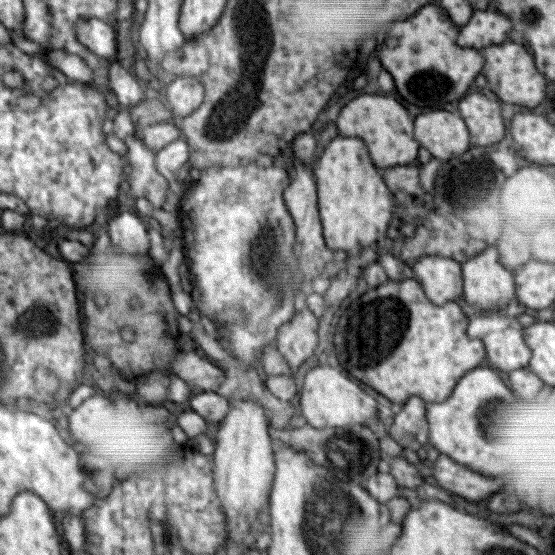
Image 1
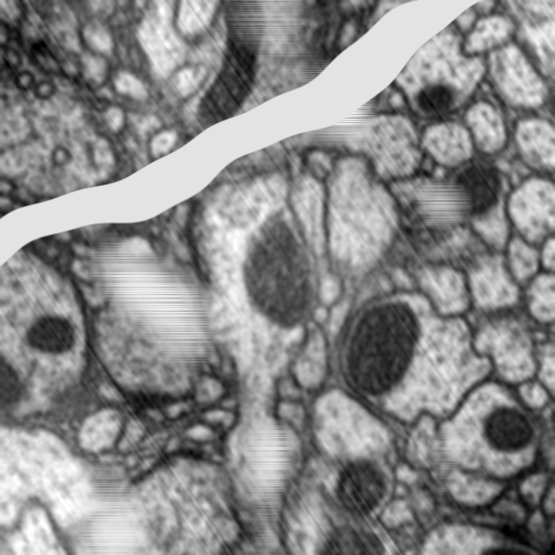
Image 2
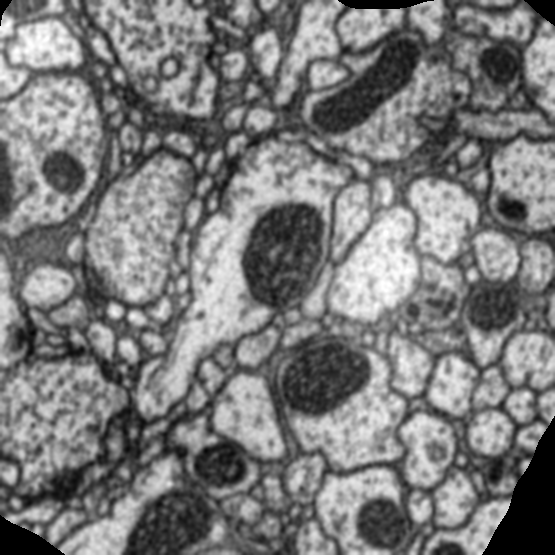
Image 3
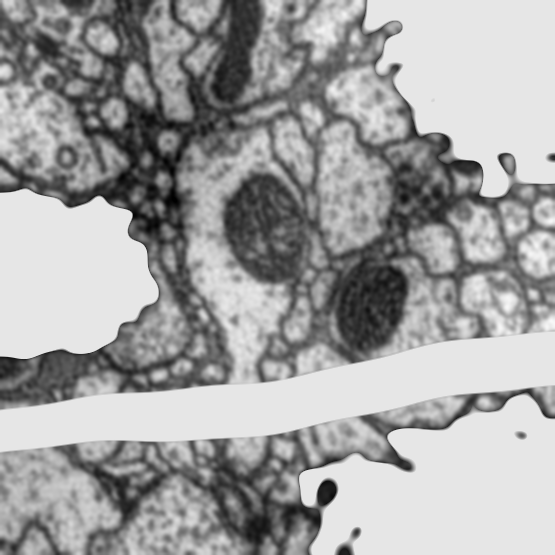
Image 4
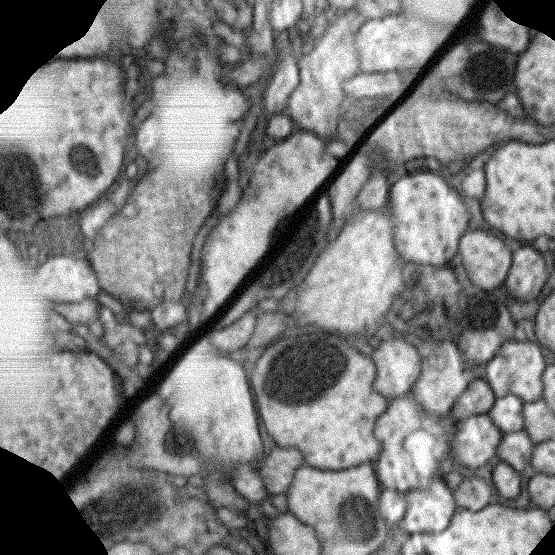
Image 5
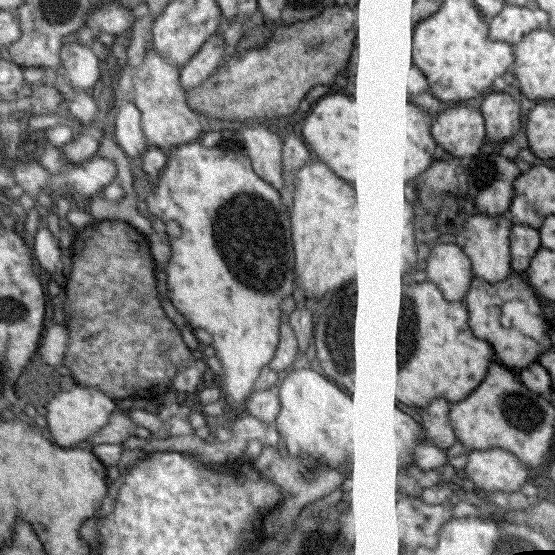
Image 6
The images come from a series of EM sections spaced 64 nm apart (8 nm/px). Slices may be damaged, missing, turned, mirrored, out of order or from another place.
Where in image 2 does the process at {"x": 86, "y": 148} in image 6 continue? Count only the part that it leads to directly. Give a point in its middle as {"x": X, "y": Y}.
{"x": 113, "y": 116}

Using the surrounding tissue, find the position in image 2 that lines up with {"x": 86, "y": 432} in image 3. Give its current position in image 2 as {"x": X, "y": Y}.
{"x": 213, "y": 517}

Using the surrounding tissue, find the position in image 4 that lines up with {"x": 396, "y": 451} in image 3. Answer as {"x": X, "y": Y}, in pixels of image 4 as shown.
{"x": 472, "y": 325}

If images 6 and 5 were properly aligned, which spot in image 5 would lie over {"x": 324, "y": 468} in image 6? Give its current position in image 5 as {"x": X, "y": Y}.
{"x": 187, "y": 451}

